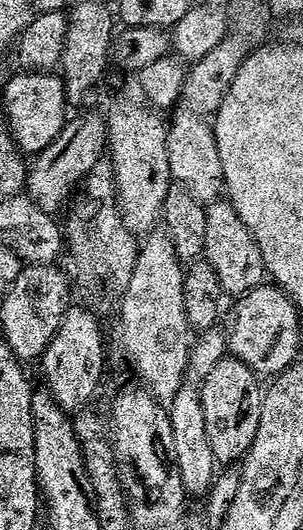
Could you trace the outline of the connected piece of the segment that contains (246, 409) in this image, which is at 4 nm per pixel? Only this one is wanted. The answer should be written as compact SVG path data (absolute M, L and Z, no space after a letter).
M230 355L217 363L201 383L199 398L205 411L205 431L209 431L209 447L213 447L213 455L220 466L242 462L253 447L253 439L257 439L265 396L264 386L259 384L260 378L254 371Z

